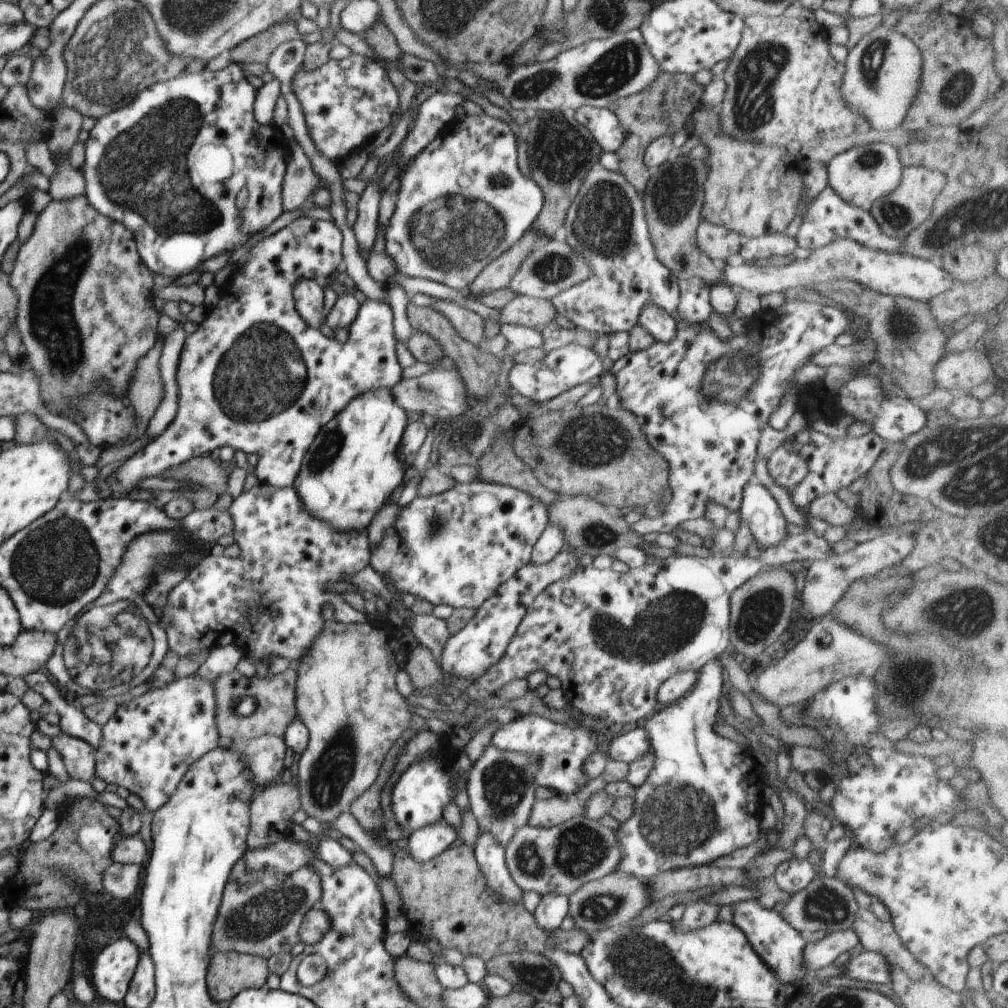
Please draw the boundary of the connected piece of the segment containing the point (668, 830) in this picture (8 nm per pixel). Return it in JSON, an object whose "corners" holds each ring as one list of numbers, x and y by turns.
{"corners":[[716,660,706,664,703,668,698,670,698,678,696,678,696,684,692,688,692,691,686,695,681,701,674,704,669,704,668,707,659,707,654,713,654,716,646,722,646,726,643,728,648,732,650,738,650,744,652,744,654,754,654,765,646,781,638,787,634,794,634,811,631,818,628,821,620,823,620,827,616,830,616,838,620,842,620,850,622,850,622,860,616,868,617,872,622,874,628,874,632,878,642,880,650,880,654,876,661,875,666,870,673,870,677,868,689,868,695,865,706,865,713,860,721,858,725,853,740,850,746,848,756,841,758,841,761,834,760,822,762,815,762,808,766,806,763,801,763,786,766,783,762,778,761,767,754,757,745,749,742,744,736,741,723,738,720,734,714,730,714,724,716,721,720,721,718,716,718,710,720,710,720,696,722,692,723,680,725,677,725,671,722,666,718,665]]}

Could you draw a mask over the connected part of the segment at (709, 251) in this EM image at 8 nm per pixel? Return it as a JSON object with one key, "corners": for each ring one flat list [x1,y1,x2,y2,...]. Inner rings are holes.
{"corners":[[703,220,698,226,696,240,698,240,700,251,712,260,737,259,741,248,738,233,728,230,722,224,712,224]]}

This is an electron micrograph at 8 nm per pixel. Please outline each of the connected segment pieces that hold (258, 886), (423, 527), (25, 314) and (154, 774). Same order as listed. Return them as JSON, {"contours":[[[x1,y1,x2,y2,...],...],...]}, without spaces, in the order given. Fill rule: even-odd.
{"contours":[[[244,856,234,864,214,922,210,955,216,952,244,953,268,959,275,953,291,952,300,941,299,929,304,916,322,898,322,880,314,868,282,874,248,870]],[[474,480,468,484,457,484,451,490,436,494,433,496,417,496,406,507,400,508,400,512,394,518,390,528,385,530,384,536,380,544,376,546,371,552,371,566,382,576,382,580,387,579,393,584,400,594,409,593,420,600,426,600,434,606,448,605,454,609,457,608,476,608,478,609,484,602,496,592,496,588,500,584,504,584,508,578,514,576,520,568,523,568,529,563,532,550,540,538,540,534,544,532,546,526,549,524,549,516,547,515,547,508,540,500,532,497,526,492,511,488,507,485,498,483,488,483,482,480]],[[85,195,72,200,52,199,37,215,32,234,19,248,9,282,18,296,15,324,23,340,23,361,38,376,41,400,50,410,62,410,68,400,94,388,110,394,126,388,136,372,134,364,154,348,161,336,153,274,138,256,132,232,98,213],[72,310,76,312,74,316,70,316]],[[193,674,187,678,178,678,172,683,130,700,128,704,118,706,112,718,101,727,102,742,96,751,96,770,92,780,104,780,106,784,117,784,130,793,137,795,144,806,154,813,161,808,176,792,178,784,190,766,221,744,216,723,216,698,213,682]]]}

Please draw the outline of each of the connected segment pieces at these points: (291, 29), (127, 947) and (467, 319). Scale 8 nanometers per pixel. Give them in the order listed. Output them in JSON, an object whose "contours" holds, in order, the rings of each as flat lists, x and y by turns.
{"contours":[[[294,20,278,22,270,28,266,28,260,34,248,38,235,49,227,53,229,62,240,64,256,62,267,64,272,52,281,44,293,39,301,39,302,36,296,30]],[[120,935,94,959,94,969,89,975,97,996,122,1005,140,959,138,946]],[[435,297,430,307,438,310,440,314,444,314,463,340,478,345,483,340,488,339,484,335,485,320,480,318,476,312,470,312,470,310,446,299]]]}

